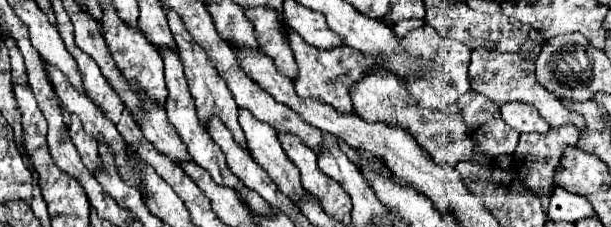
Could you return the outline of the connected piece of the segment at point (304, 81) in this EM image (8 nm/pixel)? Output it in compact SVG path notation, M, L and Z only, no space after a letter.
M296 31L290 33L290 47L294 51L296 65L300 69L300 75L294 79L296 93L300 97L314 97L318 101L326 101L326 105L332 105L342 115L352 115L350 85L354 85L354 81L362 77L362 69L366 69L366 65L374 65L374 69L386 69L382 61L374 61L374 57L366 57L366 53L358 53L350 47L322 51L312 45L304 45L304 41L298 37Z

